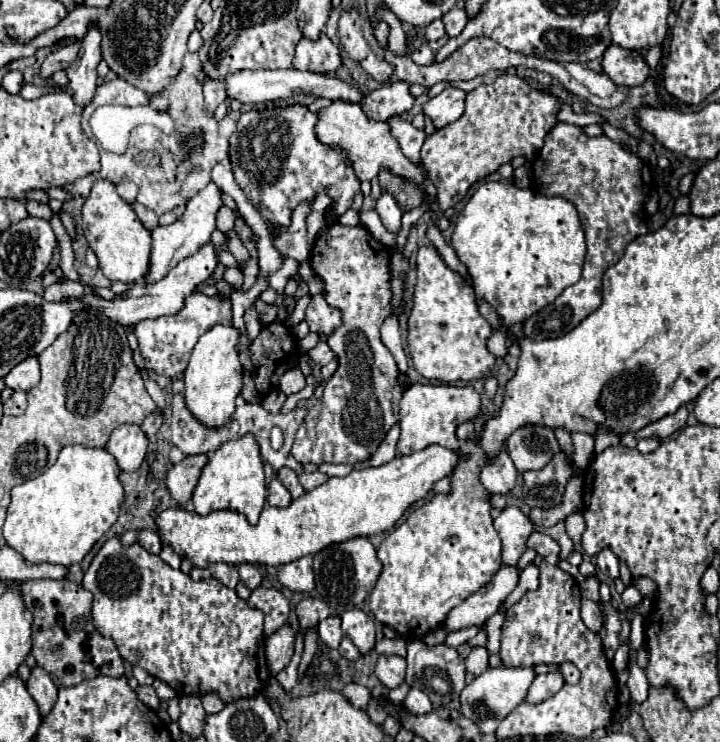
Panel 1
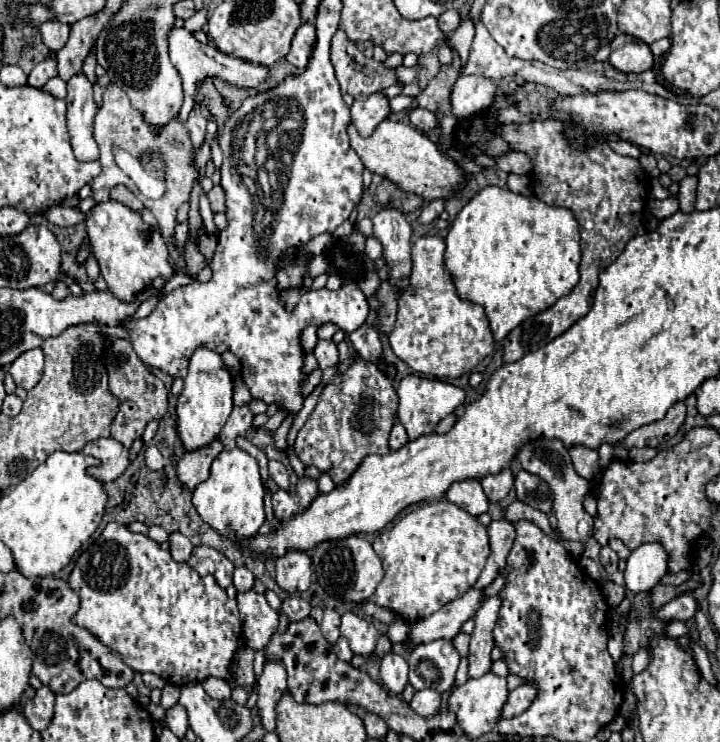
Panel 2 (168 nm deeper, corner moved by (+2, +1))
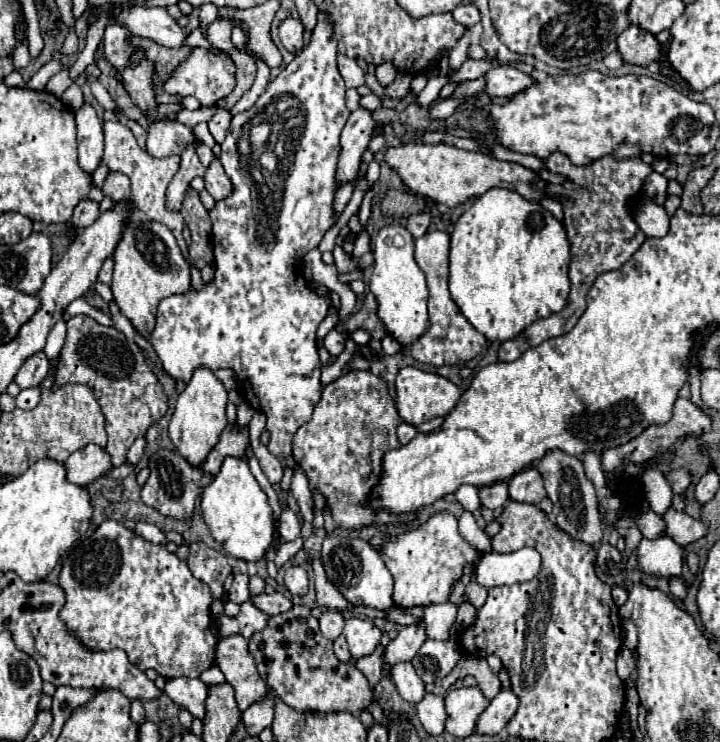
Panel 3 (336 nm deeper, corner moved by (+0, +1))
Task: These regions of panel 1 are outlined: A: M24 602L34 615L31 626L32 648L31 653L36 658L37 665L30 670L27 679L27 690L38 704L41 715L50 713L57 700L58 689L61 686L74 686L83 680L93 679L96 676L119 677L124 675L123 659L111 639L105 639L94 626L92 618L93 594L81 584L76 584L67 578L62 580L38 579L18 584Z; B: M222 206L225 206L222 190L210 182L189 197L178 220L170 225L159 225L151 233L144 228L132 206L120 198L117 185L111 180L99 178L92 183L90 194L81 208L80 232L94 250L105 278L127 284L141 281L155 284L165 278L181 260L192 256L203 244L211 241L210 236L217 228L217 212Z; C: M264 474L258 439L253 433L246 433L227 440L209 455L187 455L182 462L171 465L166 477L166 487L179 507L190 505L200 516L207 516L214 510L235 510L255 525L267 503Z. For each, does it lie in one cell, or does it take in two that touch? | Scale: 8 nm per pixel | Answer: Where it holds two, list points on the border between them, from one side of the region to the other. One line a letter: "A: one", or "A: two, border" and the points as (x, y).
A: two, border (36, 665), (43, 667), (58, 687)
B: two, border (151, 233), (151, 248), (143, 280)
C: two, border (208, 455), (193, 487), (190, 504)

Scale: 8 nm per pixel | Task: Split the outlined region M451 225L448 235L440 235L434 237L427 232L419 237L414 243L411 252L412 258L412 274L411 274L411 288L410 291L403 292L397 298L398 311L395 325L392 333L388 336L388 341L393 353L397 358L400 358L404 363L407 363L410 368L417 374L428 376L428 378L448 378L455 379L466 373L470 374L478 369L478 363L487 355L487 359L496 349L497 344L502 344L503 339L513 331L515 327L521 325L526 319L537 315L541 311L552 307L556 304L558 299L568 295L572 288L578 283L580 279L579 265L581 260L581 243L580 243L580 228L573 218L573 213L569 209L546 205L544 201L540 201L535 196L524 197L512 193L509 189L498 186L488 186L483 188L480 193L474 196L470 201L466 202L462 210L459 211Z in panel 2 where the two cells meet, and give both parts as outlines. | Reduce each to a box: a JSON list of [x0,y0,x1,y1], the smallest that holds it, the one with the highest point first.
[[443,185,581,344],[388,232,497,379]]

